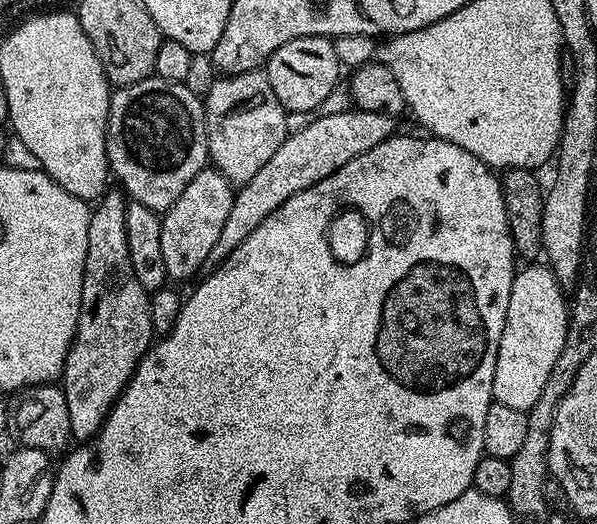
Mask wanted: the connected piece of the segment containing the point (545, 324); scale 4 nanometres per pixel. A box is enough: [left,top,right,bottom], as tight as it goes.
[492,263,570,410]

